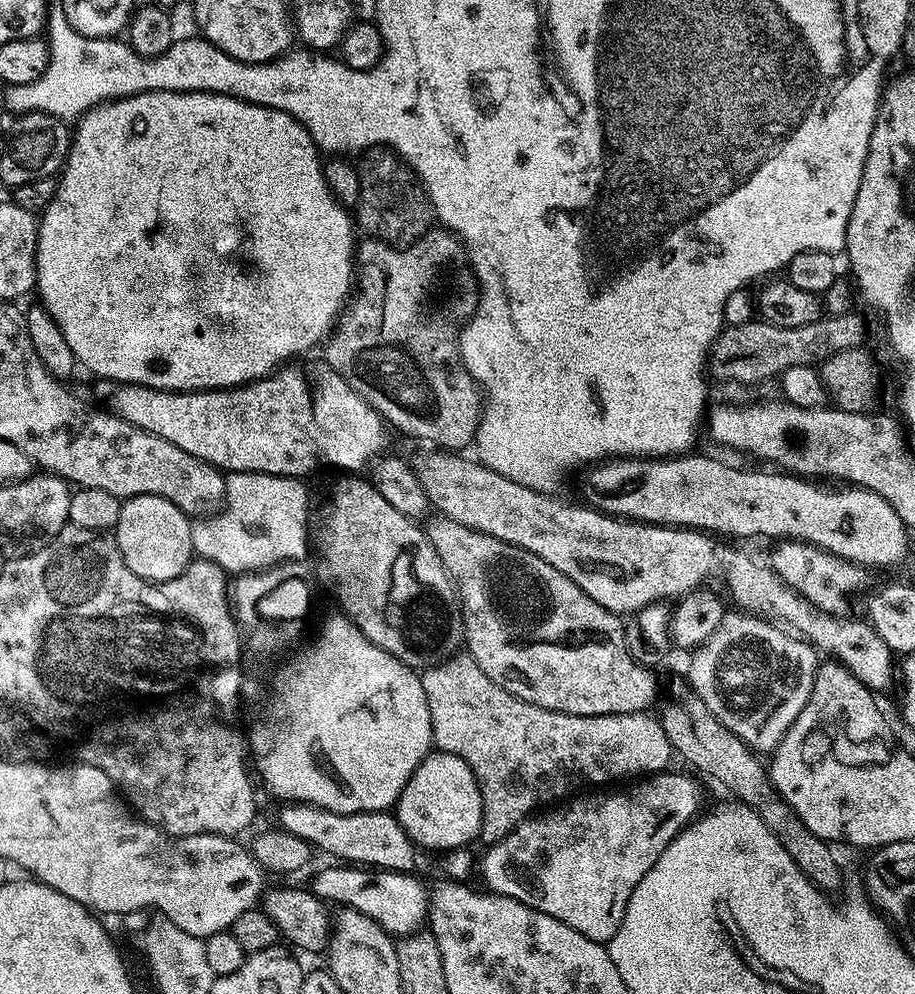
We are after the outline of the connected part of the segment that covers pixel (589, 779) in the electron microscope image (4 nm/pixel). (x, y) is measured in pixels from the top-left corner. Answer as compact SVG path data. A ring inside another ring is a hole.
M467 654L451 656L434 668L423 669L422 679L426 702L430 706L435 747L462 758L478 782L478 790L482 794L482 826L478 840L484 846L506 838L506 834L539 809L536 808L539 804L552 806L563 801L571 788L584 790L589 786L611 785L608 784L611 780L624 782L629 778L647 778L665 771L671 765L668 763L674 760L666 730L662 730L659 719L648 712L575 716L542 710L542 706L522 702L514 698L514 694L502 690L502 686L490 682L490 678L482 674L482 666L478 666L478 662Z

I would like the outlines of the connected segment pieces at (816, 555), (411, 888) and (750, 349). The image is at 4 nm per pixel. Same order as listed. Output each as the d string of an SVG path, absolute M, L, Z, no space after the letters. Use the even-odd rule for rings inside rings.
M782 540L775 545L770 559L773 572L782 578L802 598L806 598L818 610L831 616L843 617L848 608L844 601L847 592L856 592L868 584L869 569L852 564L849 560L838 558L818 546L808 544L804 540Z
M336 866L324 868L310 883L310 891L332 906L353 908L366 918L378 922L393 938L409 936L425 927L428 919L429 885L424 885L419 875L407 872L369 870L364 866Z
M849 310L840 316L825 315L818 322L806 326L774 326L760 318L749 324L725 327L720 337L712 343L708 353L707 371L711 379L733 380L736 384L756 384L759 380L779 377L790 366L816 366L828 356L842 350L859 348L864 340L864 320ZM713 376L713 377L712 377Z

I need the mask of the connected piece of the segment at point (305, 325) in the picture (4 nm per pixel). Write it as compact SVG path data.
M139 92L137 96L122 96L90 108L74 124L72 147L68 150L62 171L58 176L56 193L47 208L38 216L38 242L36 243L36 286L40 292L39 303L52 315L54 322L66 334L70 350L74 350L77 361L93 372L93 377L116 380L120 384L141 384L151 388L165 388L168 392L209 392L215 388L236 388L240 384L251 384L264 376L271 376L277 368L293 358L300 358L316 343L319 345L331 333L339 315L346 307L346 301L354 288L354 220L349 209L338 203L329 190L324 177L322 153L310 138L306 126L302 126L293 116L277 108L267 108L255 102L239 100L231 94L219 92Z

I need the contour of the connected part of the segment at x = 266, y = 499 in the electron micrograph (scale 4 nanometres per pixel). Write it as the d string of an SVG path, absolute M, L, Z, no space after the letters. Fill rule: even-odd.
M230 472L224 478L224 502L219 512L197 519L192 525L192 551L199 559L214 562L225 574L241 574L247 572L260 572L272 568L276 564L286 563L288 560L301 560L310 552L310 492L303 479L295 476L275 476L261 472Z

